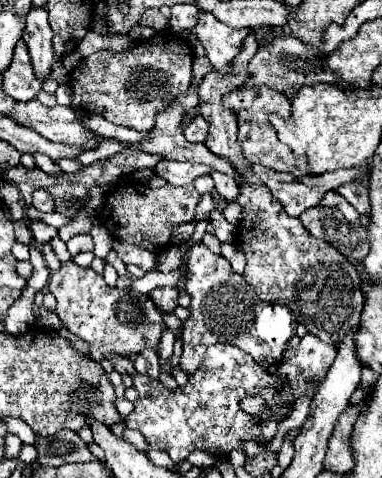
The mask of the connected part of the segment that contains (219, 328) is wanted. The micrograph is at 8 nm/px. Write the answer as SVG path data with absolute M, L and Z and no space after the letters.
M203 242L191 246L185 258L185 290L191 296L191 316L183 324L183 356L181 368L191 374L202 364L207 347L219 340L227 340L233 346L243 348L249 356L265 368L275 366L282 360L283 352L287 350L287 342L295 336L295 316L289 308L281 304L261 302L245 282L245 278L233 272L231 264L211 252Z

